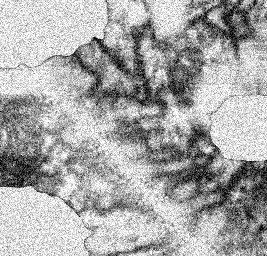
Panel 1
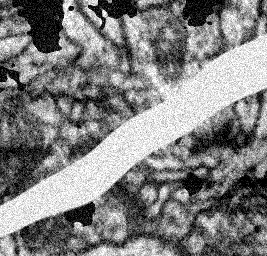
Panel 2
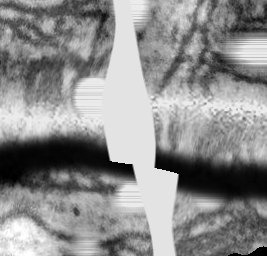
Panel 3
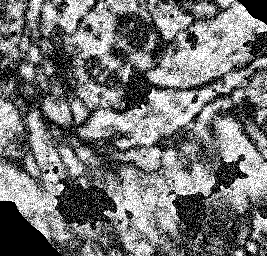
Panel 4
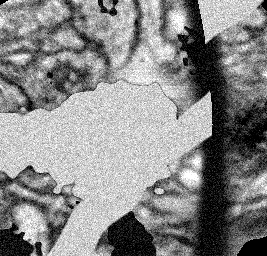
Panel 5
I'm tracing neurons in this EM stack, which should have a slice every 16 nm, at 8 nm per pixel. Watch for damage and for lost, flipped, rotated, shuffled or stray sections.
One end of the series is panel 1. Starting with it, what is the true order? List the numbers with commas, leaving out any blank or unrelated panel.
1, 2, 5, 3, 4

